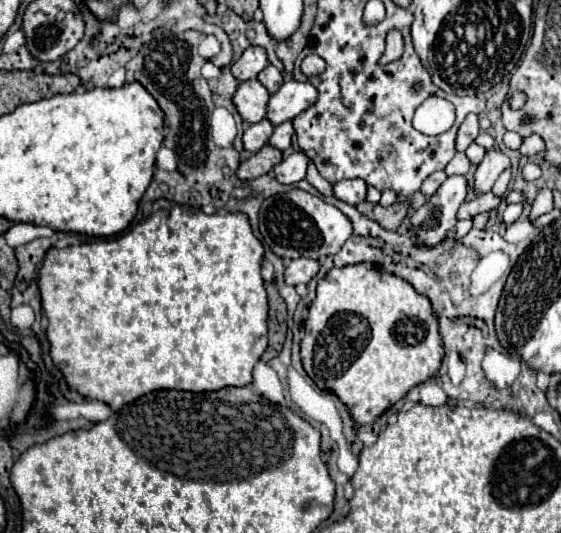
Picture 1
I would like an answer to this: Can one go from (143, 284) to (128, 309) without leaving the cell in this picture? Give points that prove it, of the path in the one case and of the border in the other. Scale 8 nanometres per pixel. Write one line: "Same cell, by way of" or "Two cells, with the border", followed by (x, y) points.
Same cell, by way of (134, 294)

